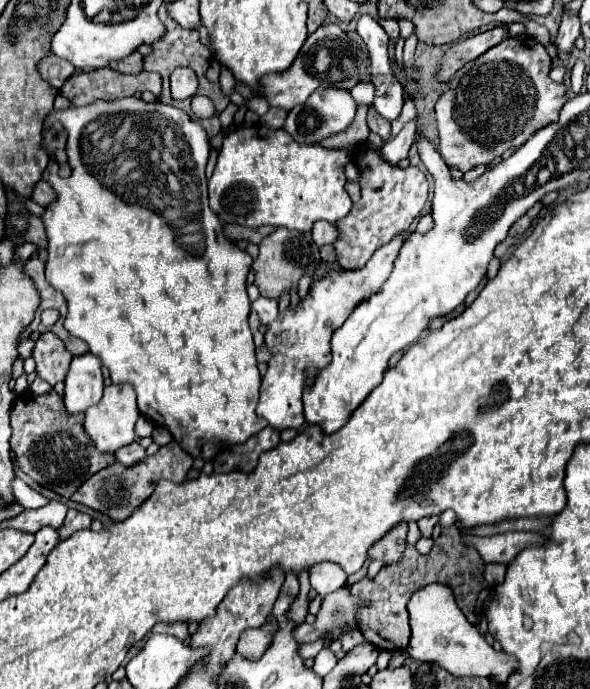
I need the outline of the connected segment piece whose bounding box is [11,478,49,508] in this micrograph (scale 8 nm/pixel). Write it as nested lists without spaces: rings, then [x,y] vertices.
[[[19,478],[13,480],[11,490],[13,490],[13,496],[19,500],[19,504],[23,504],[25,508],[41,508],[41,506],[49,504],[49,500],[45,496],[41,496],[37,490],[33,490],[31,486],[27,486]]]

